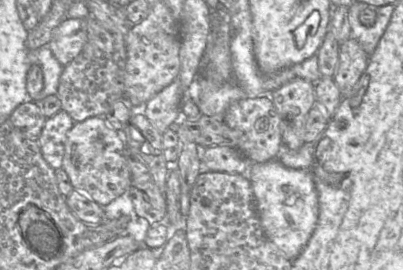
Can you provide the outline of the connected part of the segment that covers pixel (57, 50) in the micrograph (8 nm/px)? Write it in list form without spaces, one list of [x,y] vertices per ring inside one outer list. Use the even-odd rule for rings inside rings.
[[[66,18],[53,30],[48,47],[57,61],[65,66],[80,54],[86,42],[86,19]]]

